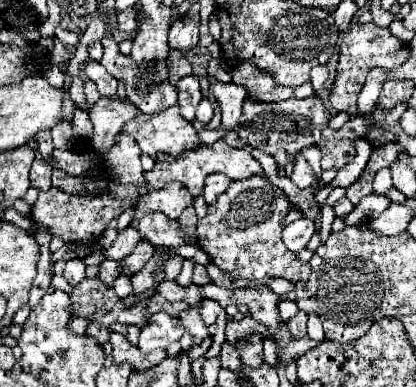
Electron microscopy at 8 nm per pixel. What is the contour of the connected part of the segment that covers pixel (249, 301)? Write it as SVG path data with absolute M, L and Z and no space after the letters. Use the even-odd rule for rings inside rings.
M213 283L206 285L196 285L198 288L198 296L202 294L208 298L216 300L223 308L232 304L246 304L250 308L250 316L256 318L258 322L266 324L270 328L270 332L274 334L278 328L278 294L274 294L270 288L262 288L262 286L252 286L252 288L222 288ZM220 298L228 298L228 300L220 300Z

